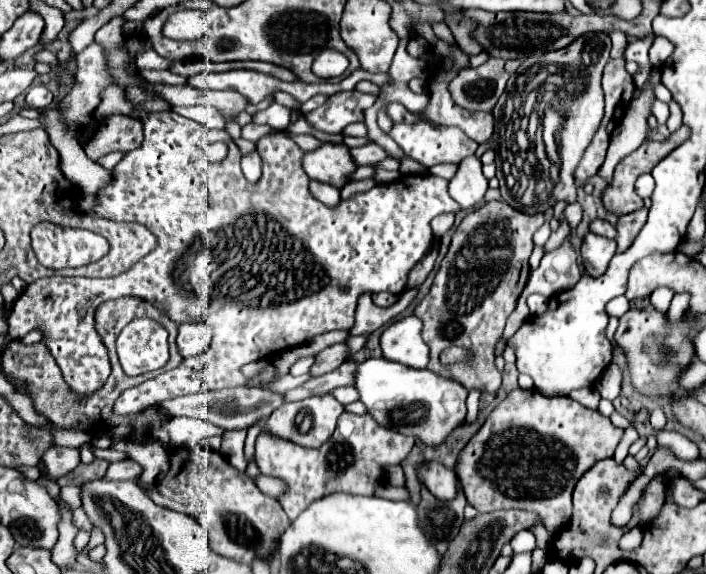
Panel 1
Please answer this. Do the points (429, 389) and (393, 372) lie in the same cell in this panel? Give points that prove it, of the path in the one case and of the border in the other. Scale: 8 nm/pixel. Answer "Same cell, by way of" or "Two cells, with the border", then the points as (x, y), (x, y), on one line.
Same cell, by way of (411, 386)

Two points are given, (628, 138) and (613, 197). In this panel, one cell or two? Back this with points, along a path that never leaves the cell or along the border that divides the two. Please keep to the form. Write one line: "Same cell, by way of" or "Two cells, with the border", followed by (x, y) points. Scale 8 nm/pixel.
Two cells, with the border (608, 183), (612, 181), (613, 171), (616, 169), (618, 162), (634, 152), (635, 149), (638, 149), (644, 143), (644, 140), (649, 138)

